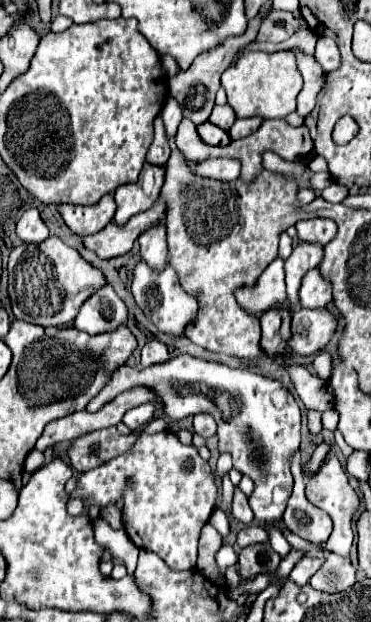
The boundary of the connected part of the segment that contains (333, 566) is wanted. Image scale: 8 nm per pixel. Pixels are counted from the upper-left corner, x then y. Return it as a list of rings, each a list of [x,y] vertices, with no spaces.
[[[329,553],[319,567],[319,571],[311,577],[309,585],[323,593],[339,593],[349,589],[355,583],[355,569],[349,559]]]

